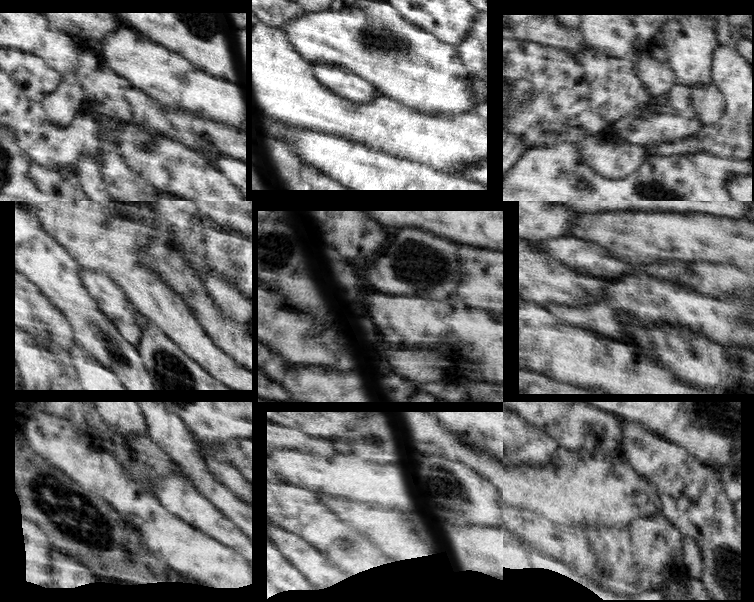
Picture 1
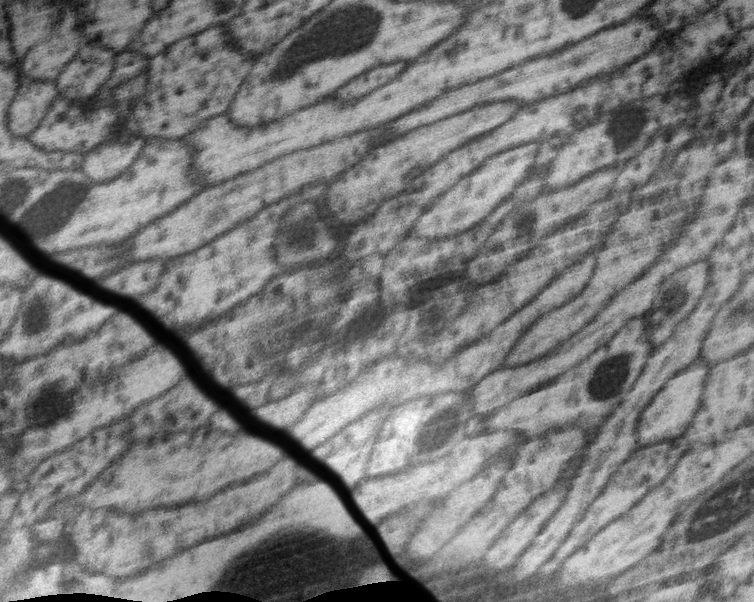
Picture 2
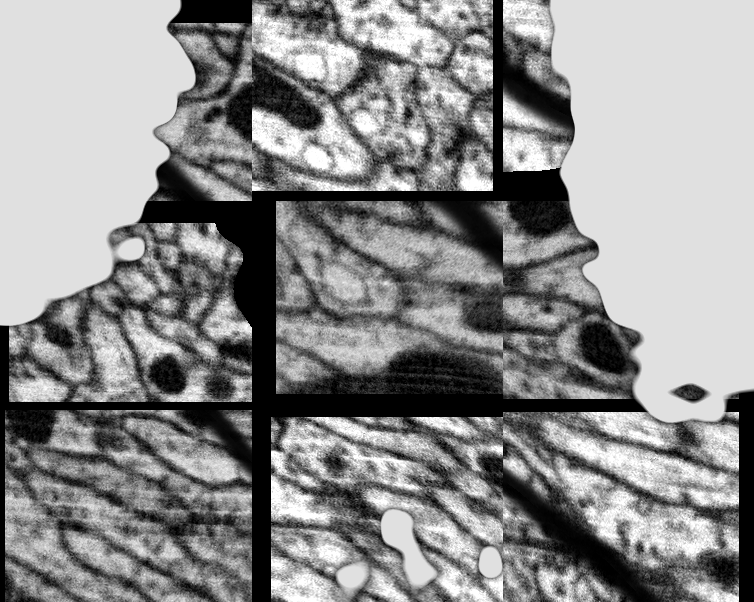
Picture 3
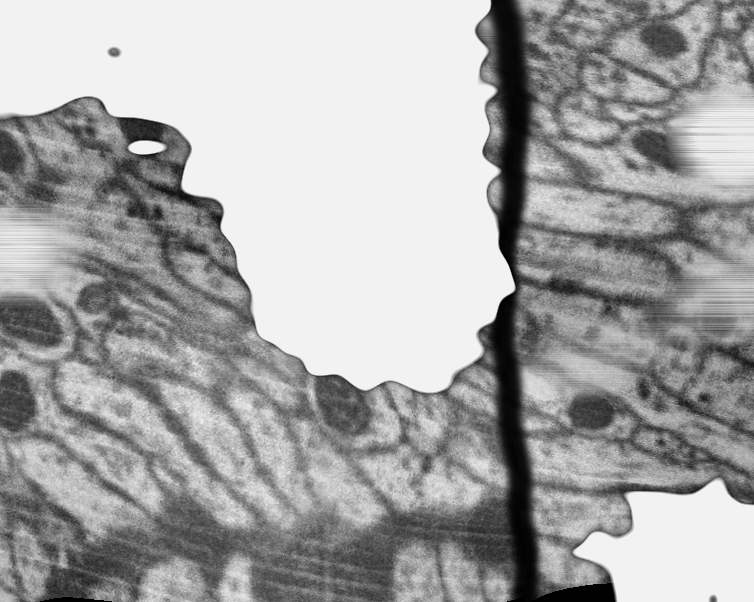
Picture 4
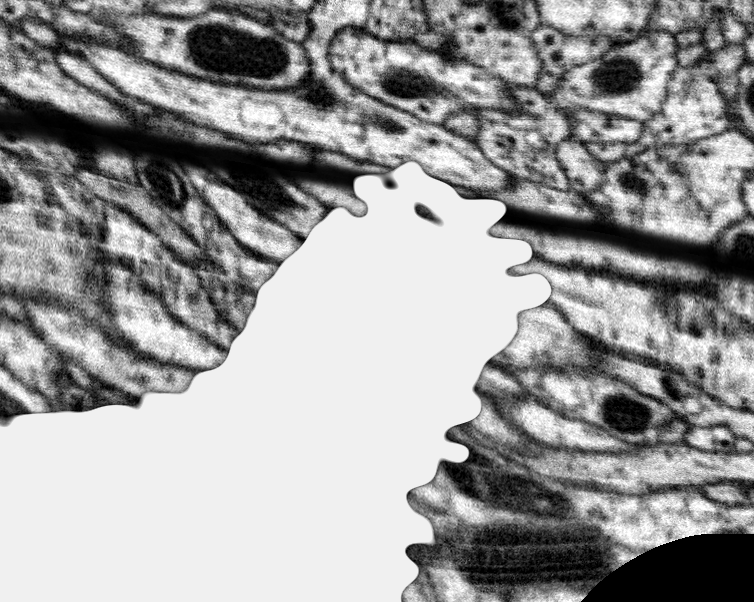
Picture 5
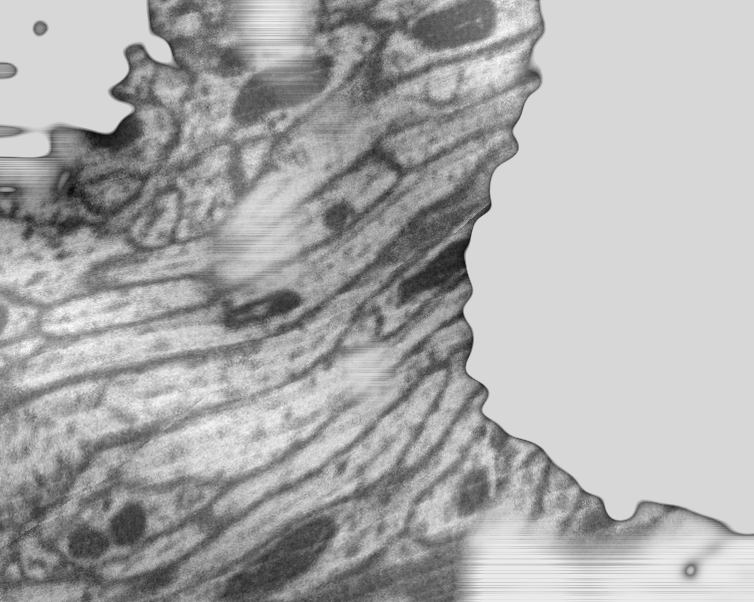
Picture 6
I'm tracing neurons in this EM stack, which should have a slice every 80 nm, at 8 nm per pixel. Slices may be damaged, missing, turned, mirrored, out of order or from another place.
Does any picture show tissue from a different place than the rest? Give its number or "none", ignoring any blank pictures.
none

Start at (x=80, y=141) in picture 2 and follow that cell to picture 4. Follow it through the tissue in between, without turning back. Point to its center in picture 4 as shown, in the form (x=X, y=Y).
(x=612, y=81)

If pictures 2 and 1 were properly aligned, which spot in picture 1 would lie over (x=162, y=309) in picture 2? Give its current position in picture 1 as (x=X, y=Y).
(x=580, y=287)

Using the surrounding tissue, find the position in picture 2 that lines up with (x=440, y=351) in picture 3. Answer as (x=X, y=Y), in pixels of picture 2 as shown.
(x=269, y=524)

